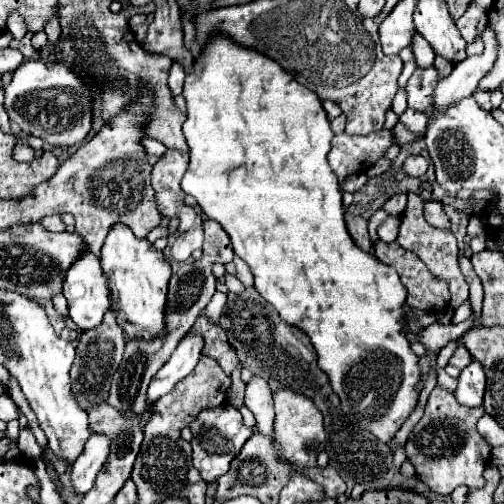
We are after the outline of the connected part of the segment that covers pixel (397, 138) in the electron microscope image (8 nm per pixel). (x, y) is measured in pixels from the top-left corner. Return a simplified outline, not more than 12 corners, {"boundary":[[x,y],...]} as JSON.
{"boundary":[[398,121],[394,127],[394,143],[404,145],[416,141],[412,133]]}

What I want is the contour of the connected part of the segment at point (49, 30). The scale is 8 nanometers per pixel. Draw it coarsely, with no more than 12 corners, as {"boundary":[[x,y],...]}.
{"boundary":[[54,16],[44,28],[52,43],[60,39],[61,28],[58,16]]}

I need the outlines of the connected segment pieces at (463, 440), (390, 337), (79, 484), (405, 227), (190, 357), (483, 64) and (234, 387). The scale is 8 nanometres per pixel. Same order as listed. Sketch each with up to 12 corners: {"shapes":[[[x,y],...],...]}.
{"shapes":[[[434,387],[404,445],[416,475],[446,495],[484,485],[484,407]],[[212,37],[182,191],[308,333],[350,423],[418,403],[316,93]],[[92,433],[72,465],[72,485],[84,495],[94,487],[110,441]],[[408,193],[396,243],[448,283],[450,307],[468,299],[456,237],[426,223]],[[186,335],[152,377],[148,405],[170,393],[198,363],[200,335]],[[488,17],[484,53],[466,57],[440,81],[434,103],[444,109],[476,91],[496,61],[496,33]],[[238,371],[232,373],[226,403],[244,405],[244,381]]]}

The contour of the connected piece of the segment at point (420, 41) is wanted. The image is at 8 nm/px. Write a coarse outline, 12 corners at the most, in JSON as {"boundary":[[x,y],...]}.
{"boundary":[[420,33],[412,37],[412,53],[416,65],[434,63],[434,51]]}

